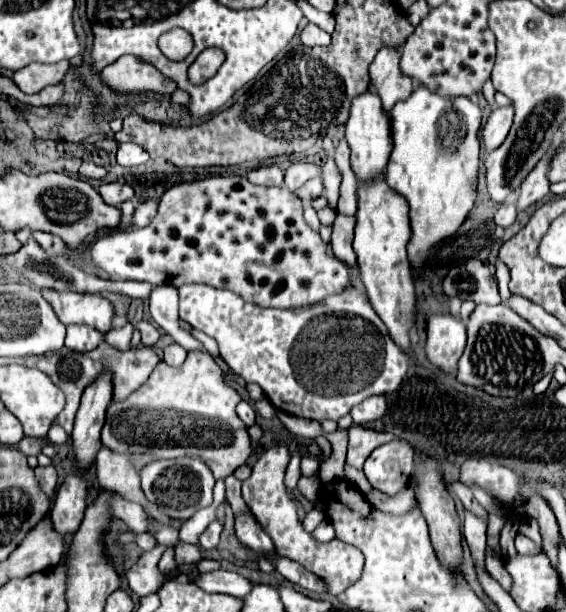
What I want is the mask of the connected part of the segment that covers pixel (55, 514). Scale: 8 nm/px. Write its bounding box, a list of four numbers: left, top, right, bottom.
[50,474,86,534]

